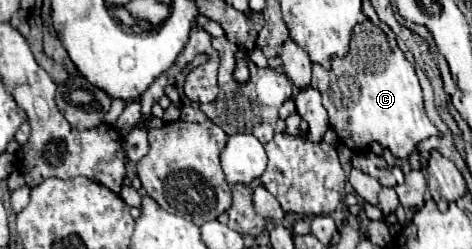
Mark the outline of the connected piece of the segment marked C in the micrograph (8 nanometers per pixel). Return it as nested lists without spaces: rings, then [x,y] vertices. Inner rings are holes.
[[[370,20],[354,26],[346,58],[334,62],[330,70],[320,64],[312,66],[312,86],[322,94],[330,126],[350,150],[362,150],[366,144],[378,142],[382,148],[390,148],[394,156],[408,158],[418,142],[438,132],[424,112],[422,88],[412,62],[408,62],[396,42],[390,44],[388,34]],[[356,82],[360,88],[358,102]]]

